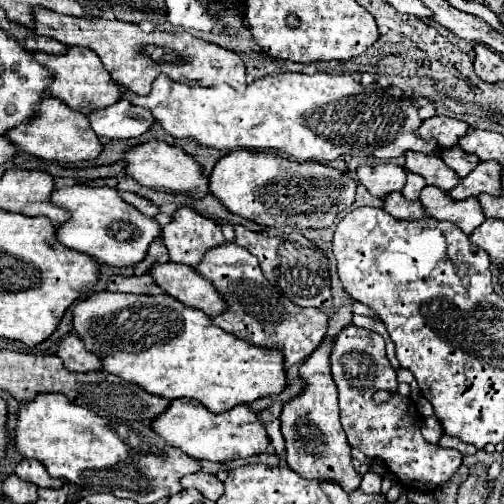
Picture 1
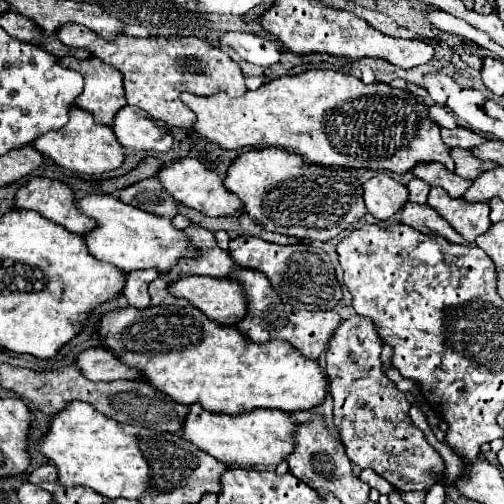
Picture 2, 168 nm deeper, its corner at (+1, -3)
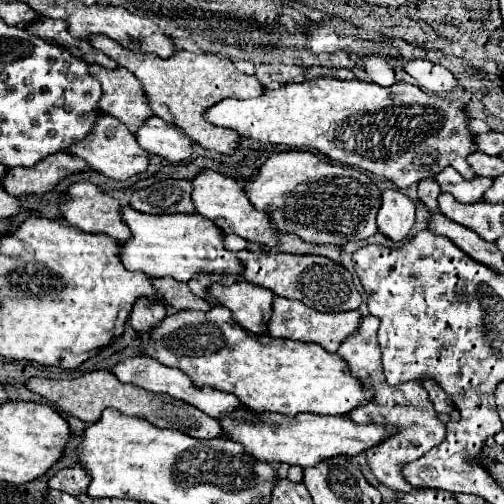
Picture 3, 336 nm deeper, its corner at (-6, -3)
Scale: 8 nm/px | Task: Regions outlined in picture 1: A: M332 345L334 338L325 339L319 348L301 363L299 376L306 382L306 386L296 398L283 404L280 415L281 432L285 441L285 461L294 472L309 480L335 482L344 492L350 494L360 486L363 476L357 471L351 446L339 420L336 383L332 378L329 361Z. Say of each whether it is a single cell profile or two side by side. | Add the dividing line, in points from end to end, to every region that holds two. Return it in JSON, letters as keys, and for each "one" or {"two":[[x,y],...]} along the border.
{"A":"one"}

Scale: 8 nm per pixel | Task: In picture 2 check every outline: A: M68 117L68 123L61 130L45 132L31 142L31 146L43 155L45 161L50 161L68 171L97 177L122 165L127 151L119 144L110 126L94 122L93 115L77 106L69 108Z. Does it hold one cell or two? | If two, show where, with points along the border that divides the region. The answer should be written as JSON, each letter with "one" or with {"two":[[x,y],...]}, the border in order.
{"A":"one"}

